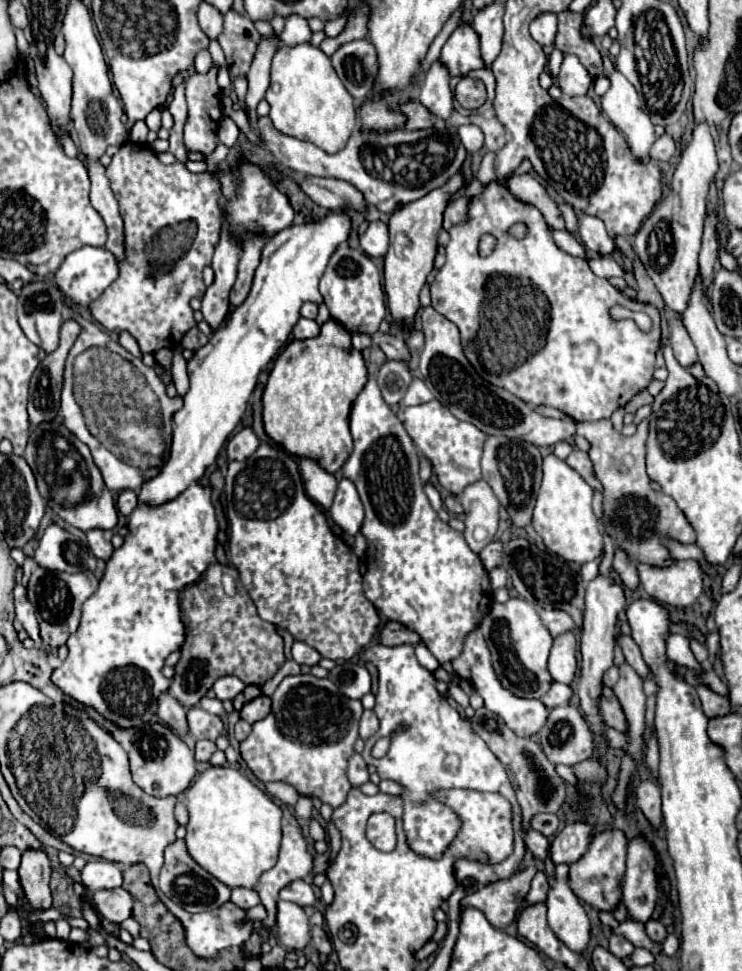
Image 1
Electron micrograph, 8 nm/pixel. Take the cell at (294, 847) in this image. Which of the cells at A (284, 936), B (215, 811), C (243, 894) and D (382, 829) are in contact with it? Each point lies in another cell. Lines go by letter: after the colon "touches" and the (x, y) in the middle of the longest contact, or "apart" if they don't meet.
A: touches (276, 914)
B: touches (277, 856)
C: touches (258, 895)
D: apart

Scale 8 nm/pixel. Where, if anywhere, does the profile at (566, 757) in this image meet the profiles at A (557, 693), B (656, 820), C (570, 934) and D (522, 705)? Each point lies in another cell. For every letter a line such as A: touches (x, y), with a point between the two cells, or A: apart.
A: touches (563, 705)
B: apart
C: apart
D: touches (543, 724)

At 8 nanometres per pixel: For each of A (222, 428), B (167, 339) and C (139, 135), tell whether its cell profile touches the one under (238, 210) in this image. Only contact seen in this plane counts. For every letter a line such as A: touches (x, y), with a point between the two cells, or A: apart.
A: touches (278, 231)
B: touches (221, 193)
C: apart

